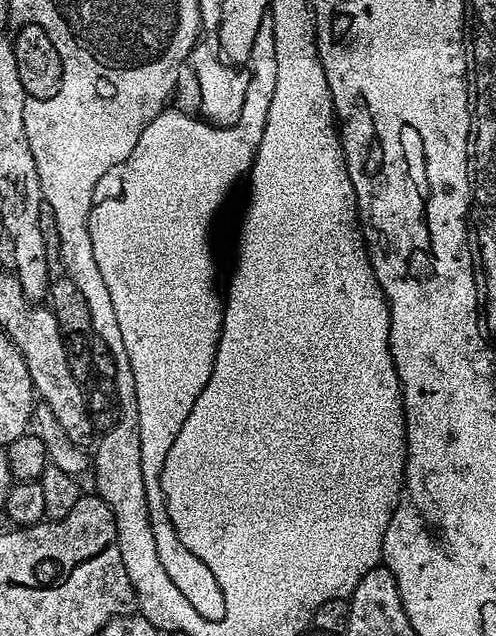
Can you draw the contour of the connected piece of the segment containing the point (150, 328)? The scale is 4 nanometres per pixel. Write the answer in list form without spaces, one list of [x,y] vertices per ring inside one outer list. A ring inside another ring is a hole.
[[[265,16],[261,21],[261,26],[258,27],[258,33],[254,36],[253,49],[250,51],[249,62],[250,68],[252,67],[252,74],[248,77],[248,86],[243,86],[244,102],[242,103],[241,114],[238,115],[234,125],[217,127],[199,116],[196,116],[197,118],[187,117],[184,113],[171,113],[171,111],[159,113],[142,131],[135,151],[129,155],[122,166],[123,179],[120,197],[93,204],[88,216],[90,243],[94,243],[94,259],[98,262],[98,272],[102,275],[102,280],[106,282],[106,288],[110,290],[110,300],[114,303],[118,328],[122,331],[122,343],[126,346],[126,353],[130,357],[131,370],[134,371],[135,394],[138,401],[138,439],[140,440],[140,458],[142,459],[142,484],[145,487],[146,507],[149,511],[150,531],[154,535],[154,547],[158,551],[158,560],[162,563],[168,578],[174,582],[174,587],[178,587],[178,592],[187,599],[190,607],[194,607],[194,611],[198,611],[198,615],[202,615],[202,619],[210,620],[222,619],[222,615],[226,611],[226,599],[222,599],[222,587],[218,587],[218,579],[214,579],[213,573],[206,568],[206,563],[202,563],[202,559],[198,559],[198,555],[194,555],[194,551],[190,551],[182,544],[182,539],[178,539],[178,531],[174,531],[174,523],[170,523],[170,511],[166,507],[166,495],[162,491],[162,467],[166,467],[166,455],[170,455],[170,451],[174,447],[174,439],[178,439],[178,431],[182,431],[182,423],[186,423],[186,415],[190,415],[190,411],[194,411],[194,403],[198,403],[198,395],[202,395],[202,387],[206,387],[206,383],[210,383],[210,371],[214,367],[216,348],[222,331],[224,301],[222,300],[221,290],[216,290],[216,265],[212,262],[212,245],[210,244],[212,216],[215,215],[216,208],[223,203],[228,188],[243,173],[245,176],[251,170],[258,147],[262,143],[262,131],[266,127],[266,115],[270,111],[270,99],[274,99],[274,86],[278,76],[278,55],[274,55],[274,27],[272,26],[271,16]],[[168,129],[184,129],[184,145],[188,145],[188,129],[192,129],[192,137],[200,137],[200,269],[196,269],[196,229],[192,229],[192,181],[188,181],[188,173],[192,173],[192,153],[180,153],[180,157],[184,157],[184,165],[176,165],[176,153],[168,153]],[[176,265],[180,265],[180,285],[176,285]]]

